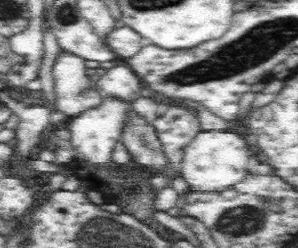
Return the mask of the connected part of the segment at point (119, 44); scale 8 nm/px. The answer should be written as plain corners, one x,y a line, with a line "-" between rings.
122,24
104,34
106,44
120,60
136,56
145,46
150,45
148,38
143,38
138,32

